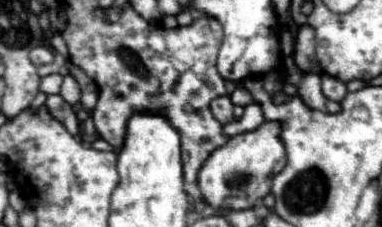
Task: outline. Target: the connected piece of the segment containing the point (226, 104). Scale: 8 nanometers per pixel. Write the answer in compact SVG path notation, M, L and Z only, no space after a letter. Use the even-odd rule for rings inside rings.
M218 96L210 102L210 110L214 114L214 118L220 122L220 124L228 124L234 120L234 104L230 100L230 96Z

